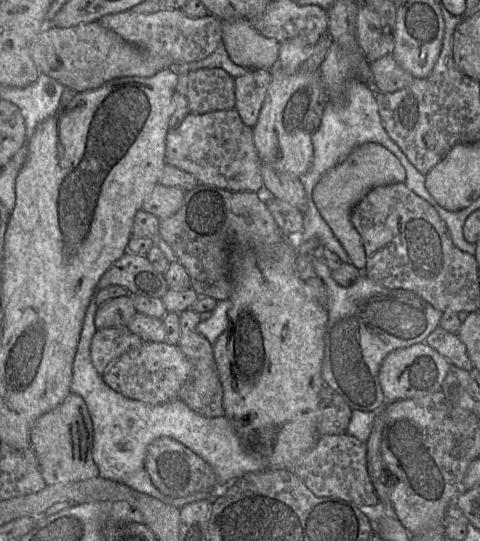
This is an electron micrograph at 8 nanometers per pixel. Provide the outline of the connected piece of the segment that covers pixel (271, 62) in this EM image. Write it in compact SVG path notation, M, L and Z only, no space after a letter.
M220 20L222 42L230 59L245 68L271 69L277 65L280 43L262 35L250 20Z

